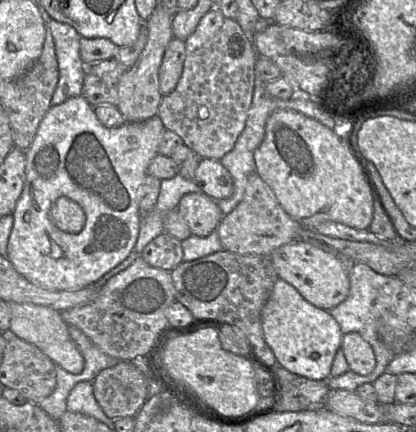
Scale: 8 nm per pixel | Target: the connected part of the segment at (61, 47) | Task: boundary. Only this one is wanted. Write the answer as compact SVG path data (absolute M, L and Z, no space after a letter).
M51 18L50 21L48 22L48 28L53 37L56 59L58 63L58 83L52 95L50 105L57 106L64 103L66 100L70 98L82 95L83 82L84 82L84 77L86 75L86 65L84 64L84 62L80 57L79 49L80 49L80 39L85 37L81 37L72 26L65 23L58 22Z

